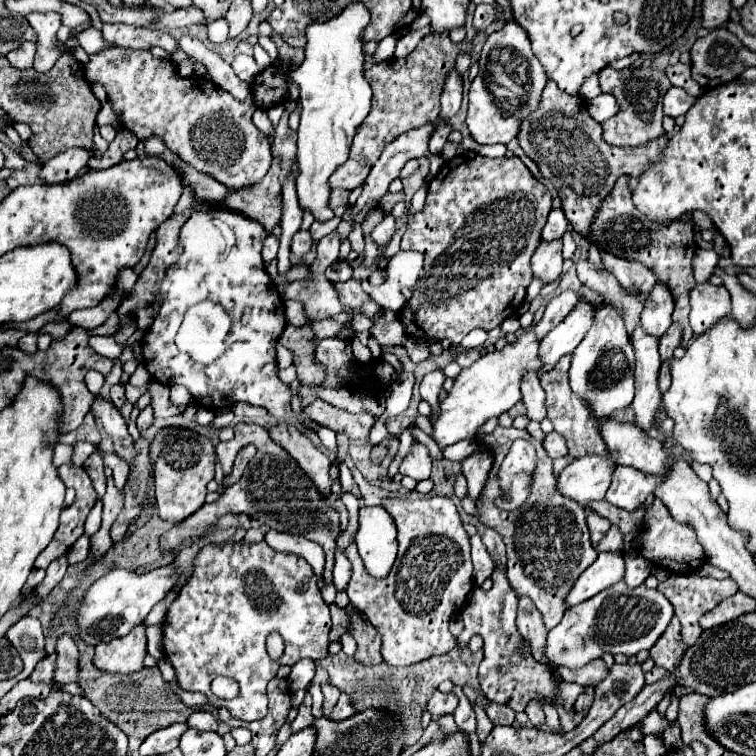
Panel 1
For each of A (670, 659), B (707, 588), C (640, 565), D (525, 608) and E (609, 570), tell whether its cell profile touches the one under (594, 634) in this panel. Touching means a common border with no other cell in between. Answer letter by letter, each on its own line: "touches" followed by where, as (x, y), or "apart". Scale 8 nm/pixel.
A: touches (662, 632)
B: touches (666, 599)
C: touches (631, 587)
D: touches (544, 648)
E: touches (595, 595)

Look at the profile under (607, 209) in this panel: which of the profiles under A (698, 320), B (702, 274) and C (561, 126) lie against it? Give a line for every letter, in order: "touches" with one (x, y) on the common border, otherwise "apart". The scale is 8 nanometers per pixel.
A: touches (689, 311)
B: touches (692, 266)
C: touches (603, 199)

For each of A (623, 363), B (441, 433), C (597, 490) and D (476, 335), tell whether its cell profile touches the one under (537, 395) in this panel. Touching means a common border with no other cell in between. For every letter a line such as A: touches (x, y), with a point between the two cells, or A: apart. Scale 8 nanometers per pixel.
A: apart
B: touches (522, 380)
C: apart
D: apart

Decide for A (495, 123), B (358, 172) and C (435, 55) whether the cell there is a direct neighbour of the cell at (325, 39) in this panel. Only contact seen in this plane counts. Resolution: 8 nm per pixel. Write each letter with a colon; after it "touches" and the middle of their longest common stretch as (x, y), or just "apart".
A: apart
B: touches (335, 171)
C: touches (366, 116)

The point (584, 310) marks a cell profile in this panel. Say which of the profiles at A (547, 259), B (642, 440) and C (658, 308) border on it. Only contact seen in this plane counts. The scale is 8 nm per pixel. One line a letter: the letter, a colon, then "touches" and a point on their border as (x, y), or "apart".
A: apart
B: apart
C: apart

